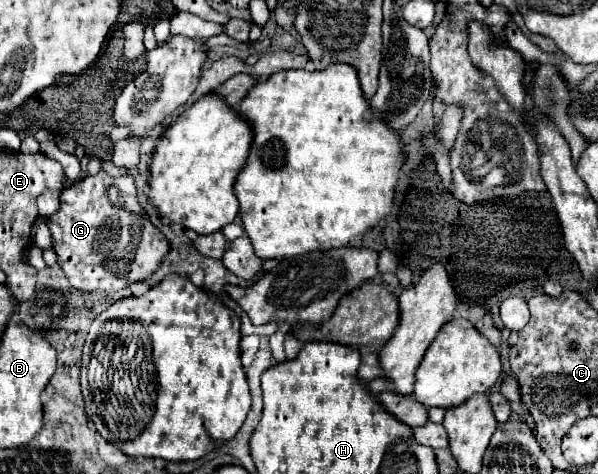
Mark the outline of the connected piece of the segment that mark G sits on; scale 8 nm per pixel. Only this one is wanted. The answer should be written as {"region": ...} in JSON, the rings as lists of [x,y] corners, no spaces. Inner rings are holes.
{"region":[[[100,171],[64,189],[60,193],[60,211],[48,219],[48,227],[58,265],[72,287],[82,291],[118,291],[130,283],[144,281],[170,249],[166,237],[142,211],[130,175],[110,177]]]}

